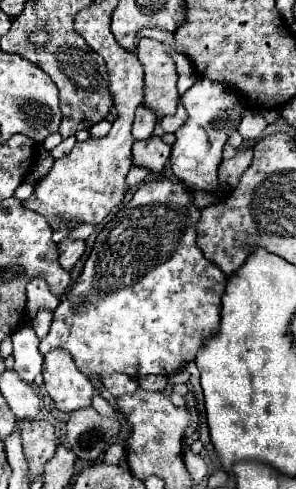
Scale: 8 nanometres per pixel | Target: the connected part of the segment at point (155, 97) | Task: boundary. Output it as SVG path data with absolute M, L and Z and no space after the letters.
M140 39L138 59L144 67L144 99L142 105L156 113L156 117L174 115L178 105L176 67L164 45L154 39Z

